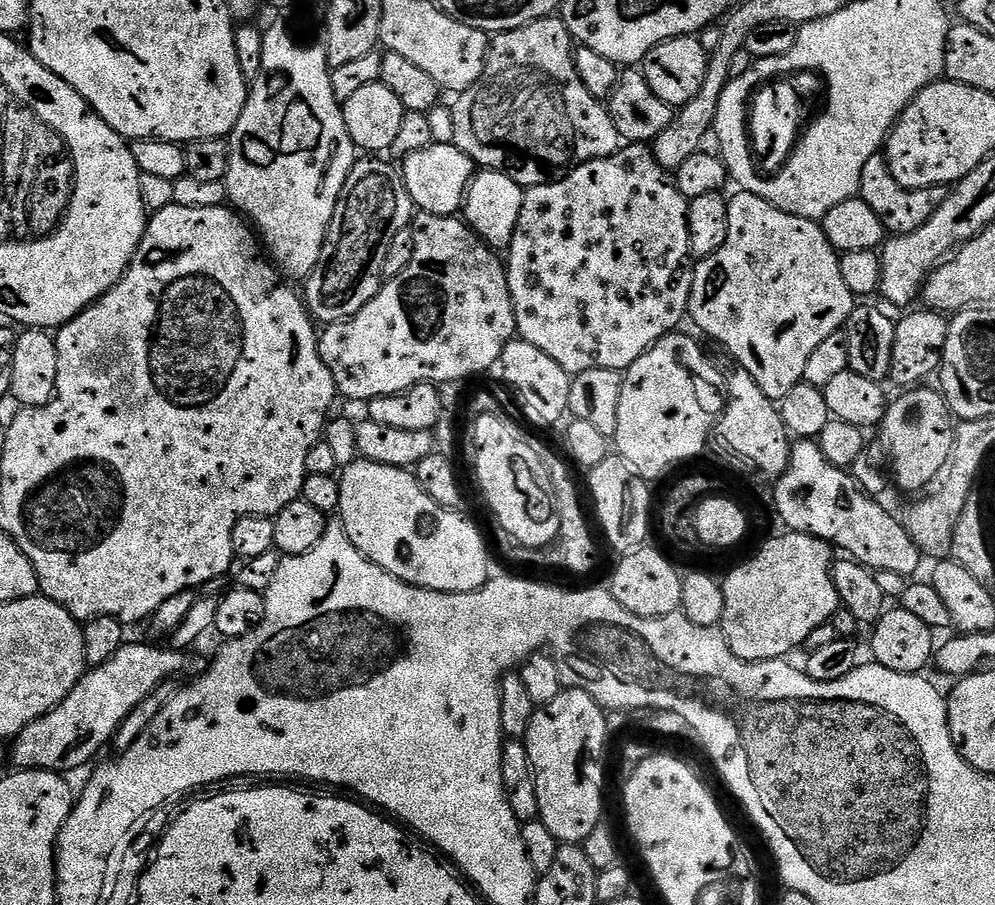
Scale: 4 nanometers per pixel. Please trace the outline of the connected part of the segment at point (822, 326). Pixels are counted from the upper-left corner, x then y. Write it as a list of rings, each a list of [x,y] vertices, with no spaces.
[[[743,190],[737,191],[735,194],[737,196],[733,195],[728,202],[730,230],[726,234],[726,242],[722,242],[722,250],[718,250],[714,255],[706,257],[695,265],[688,316],[710,339],[717,340],[740,363],[739,367],[743,371],[749,372],[755,378],[762,394],[766,394],[766,398],[770,398],[773,402],[782,402],[786,398],[786,394],[790,394],[790,390],[794,390],[794,386],[802,383],[806,374],[806,361],[810,359],[810,354],[814,354],[814,349],[826,338],[830,338],[830,334],[841,331],[847,325],[858,300],[852,295],[850,286],[846,286],[846,281],[842,279],[841,253],[836,252],[834,246],[830,246],[823,227],[817,221],[786,214],[775,208],[770,202]]]

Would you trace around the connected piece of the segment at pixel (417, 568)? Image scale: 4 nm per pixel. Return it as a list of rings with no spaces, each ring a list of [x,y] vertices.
[[[358,458],[339,473],[340,511],[339,523],[354,542],[354,546],[370,562],[394,574],[407,584],[435,592],[473,592],[488,583],[488,548],[484,536],[463,516],[463,511],[444,508],[420,485],[409,469],[382,466]]]

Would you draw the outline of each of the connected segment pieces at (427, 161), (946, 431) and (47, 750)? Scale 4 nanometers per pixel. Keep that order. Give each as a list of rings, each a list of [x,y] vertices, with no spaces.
[[[433,142],[426,150],[418,150],[418,154],[403,157],[402,175],[413,205],[419,211],[439,216],[456,216],[463,209],[464,197],[468,195],[474,165],[466,153],[458,150],[456,144]]]
[[[916,386],[900,394],[888,405],[884,421],[878,425],[878,444],[892,459],[891,479],[911,494],[919,493],[938,475],[952,453],[954,417],[943,395],[935,387]]]
[[[125,643],[124,647],[106,662],[97,668],[88,668],[84,676],[70,690],[70,694],[54,710],[50,710],[42,718],[30,722],[26,730],[19,732],[10,744],[10,764],[16,770],[35,770],[37,772],[58,772],[69,774],[75,768],[88,764],[100,752],[104,743],[111,741],[120,729],[121,722],[134,711],[142,701],[150,695],[159,684],[171,681],[172,676],[184,672],[188,668],[189,653],[184,650],[173,650],[165,646],[164,649],[155,648],[152,644]]]

